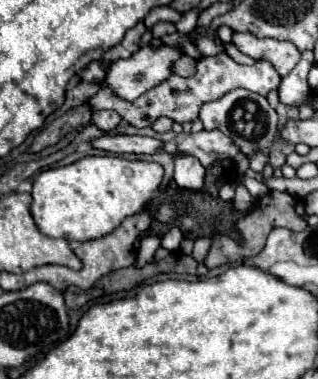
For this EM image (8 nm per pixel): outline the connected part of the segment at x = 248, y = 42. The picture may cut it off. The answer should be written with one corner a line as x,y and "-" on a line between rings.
233,34
233,44
239,48
239,52
255,58
255,60
267,60
271,62
279,76
287,76
297,62
301,60
301,52
297,46
289,40
275,40
275,38
257,38
255,34

